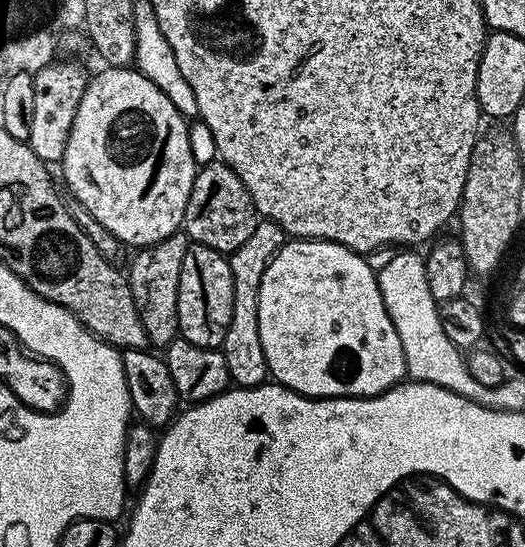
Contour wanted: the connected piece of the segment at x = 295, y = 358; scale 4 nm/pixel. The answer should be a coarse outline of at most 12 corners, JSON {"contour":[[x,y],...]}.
{"contour":[[288,240],[256,293],[269,375],[306,398],[405,381],[367,257]]}

